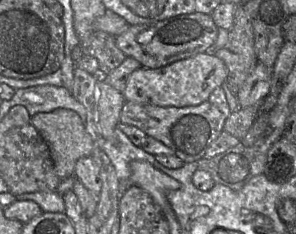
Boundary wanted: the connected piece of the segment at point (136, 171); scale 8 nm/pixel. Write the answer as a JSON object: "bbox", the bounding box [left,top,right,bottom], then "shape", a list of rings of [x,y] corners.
{"bbox":[121,160,180,213],"shape":[[[135,160],[130,163],[130,179],[121,180],[121,196],[130,186],[138,186],[146,191],[154,203],[164,213],[174,213],[167,193],[180,188],[180,183],[170,176],[160,172],[146,161]]]}

